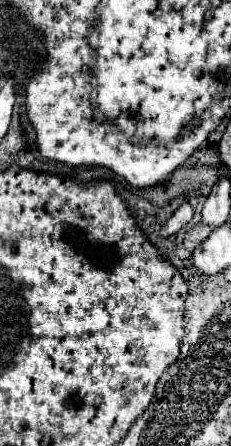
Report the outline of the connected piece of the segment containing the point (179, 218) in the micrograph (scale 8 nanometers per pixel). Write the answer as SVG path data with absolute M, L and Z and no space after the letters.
M182 204L174 214L172 218L160 228L160 238L170 238L174 236L178 230L182 230L190 220L192 220L194 212L192 212L192 206L190 204Z

